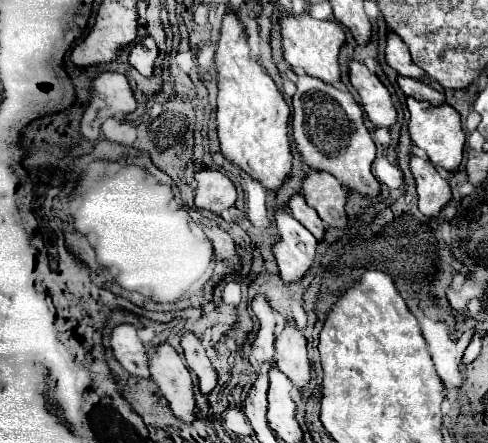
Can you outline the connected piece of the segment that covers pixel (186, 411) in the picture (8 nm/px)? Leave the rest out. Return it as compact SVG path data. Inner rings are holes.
M166 341L154 347L154 355L150 355L150 379L160 387L176 417L182 421L194 421L190 371Z

